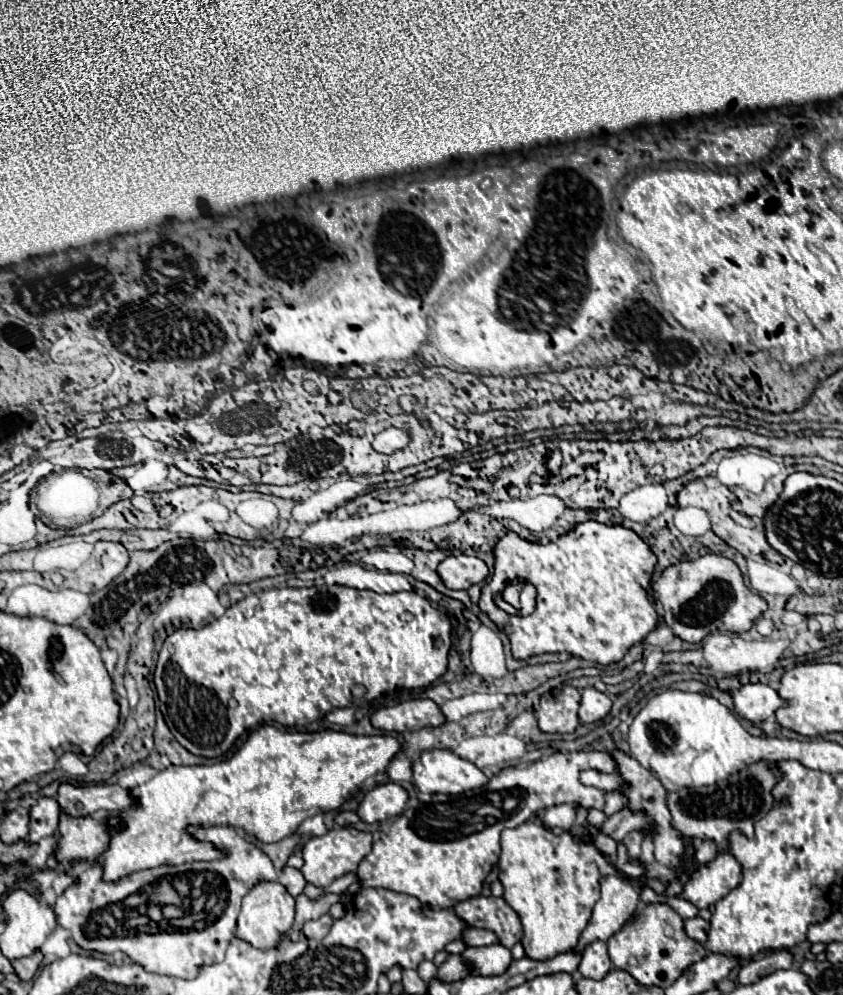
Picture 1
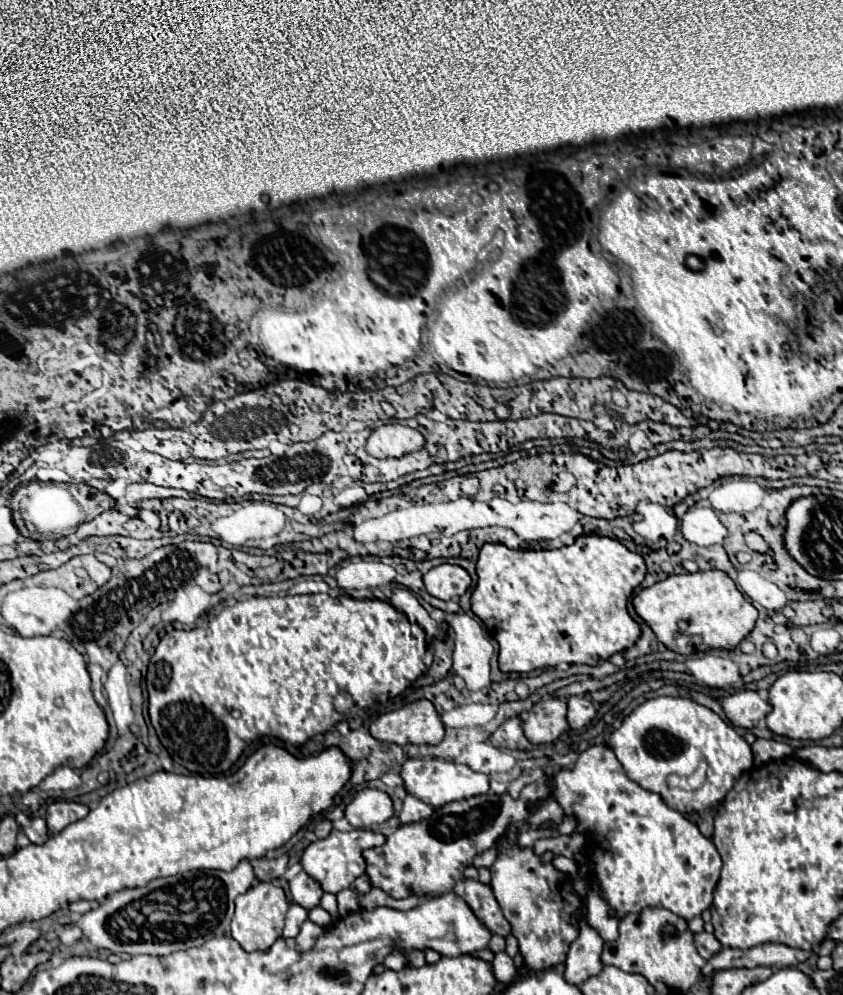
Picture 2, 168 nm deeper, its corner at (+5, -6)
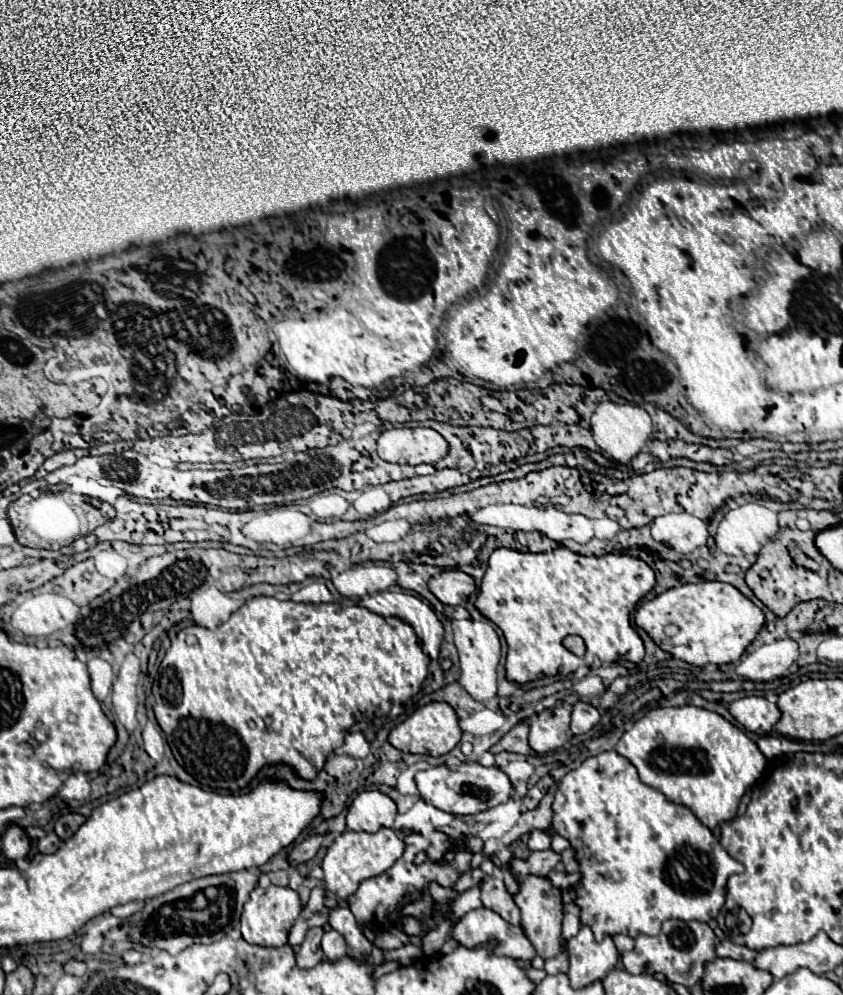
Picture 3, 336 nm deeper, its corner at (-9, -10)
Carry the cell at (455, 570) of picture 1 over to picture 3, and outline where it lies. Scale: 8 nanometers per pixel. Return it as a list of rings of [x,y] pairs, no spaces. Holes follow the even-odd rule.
[[[459,569],[443,571],[429,579],[429,591],[443,603],[443,605],[463,605],[467,597],[475,591],[475,581],[467,573]]]

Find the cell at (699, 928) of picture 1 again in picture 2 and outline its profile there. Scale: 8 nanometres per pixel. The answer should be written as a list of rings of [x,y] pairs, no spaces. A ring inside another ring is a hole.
[[[707,931],[695,933],[693,939],[695,939],[695,947],[703,959],[711,959],[717,951],[721,951],[721,943],[715,939],[715,935],[711,935]]]

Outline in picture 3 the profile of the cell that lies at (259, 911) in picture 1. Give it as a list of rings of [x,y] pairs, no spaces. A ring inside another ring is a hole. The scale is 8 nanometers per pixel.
[[[269,885],[267,889],[255,887],[251,891],[251,899],[243,907],[241,935],[247,943],[253,943],[253,945],[283,947],[287,943],[289,931],[295,925],[299,913],[301,913],[301,899],[293,889],[277,887],[277,885]]]

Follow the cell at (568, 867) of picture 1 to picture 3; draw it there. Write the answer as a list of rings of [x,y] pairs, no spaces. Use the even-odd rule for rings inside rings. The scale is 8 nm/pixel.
[[[529,875],[527,879],[523,879],[523,885],[519,885],[515,905],[521,909],[521,927],[535,945],[537,955],[541,955],[543,959],[555,957],[561,951],[561,919],[563,919],[561,891],[551,887],[551,883],[545,877]]]

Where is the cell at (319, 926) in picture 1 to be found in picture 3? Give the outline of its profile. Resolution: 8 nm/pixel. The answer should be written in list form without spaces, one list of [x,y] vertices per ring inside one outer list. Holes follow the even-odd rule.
[[[311,927],[305,935],[305,941],[301,943],[301,949],[297,951],[297,967],[301,969],[311,969],[319,961],[323,961],[323,951],[321,951],[321,937],[323,929],[321,927]]]

